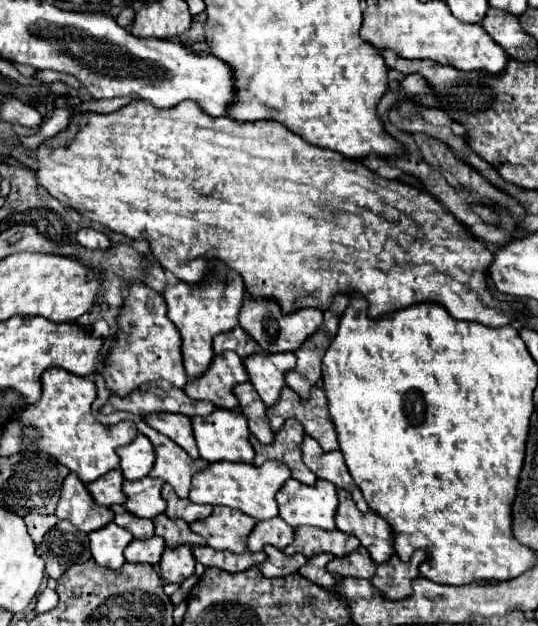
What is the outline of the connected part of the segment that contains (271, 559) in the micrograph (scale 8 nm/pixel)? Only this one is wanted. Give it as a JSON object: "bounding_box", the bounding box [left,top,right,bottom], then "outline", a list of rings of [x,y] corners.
{"bounding_box":[260,546,306,578],"outline":[[[264,546],[264,552],[268,554],[268,558],[266,558],[266,562],[260,564],[260,572],[268,578],[288,576],[288,574],[296,572],[306,562],[306,558],[302,554],[286,556],[282,550],[278,550],[274,546]]]}

